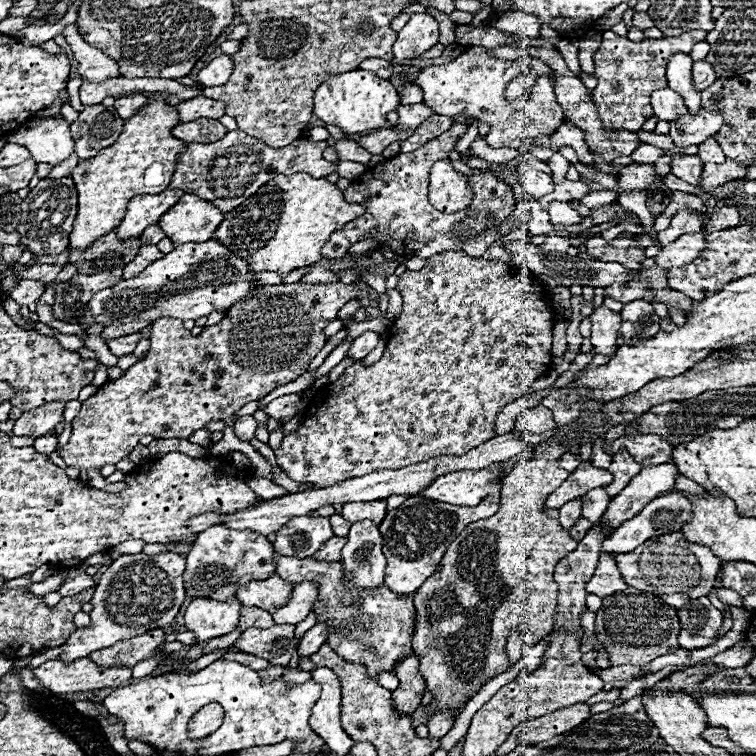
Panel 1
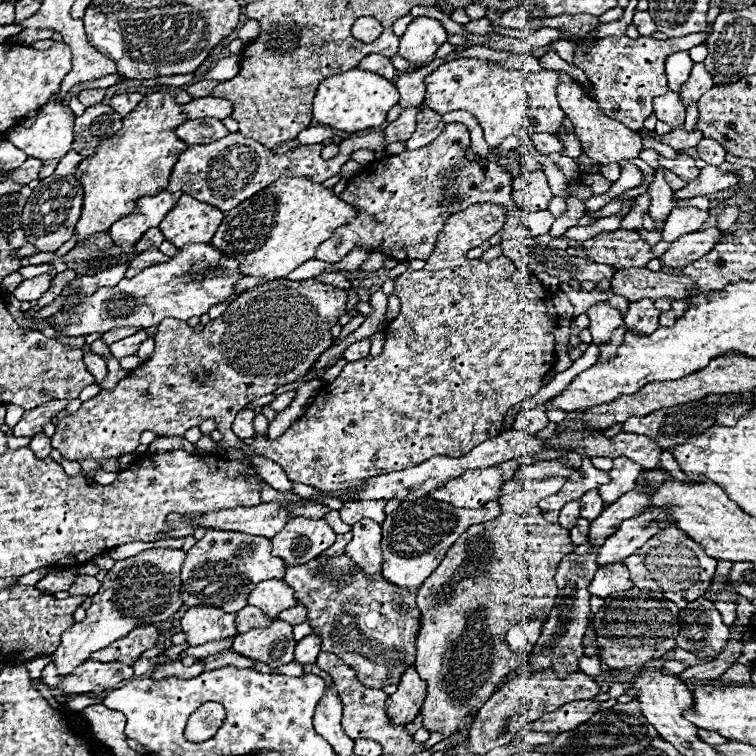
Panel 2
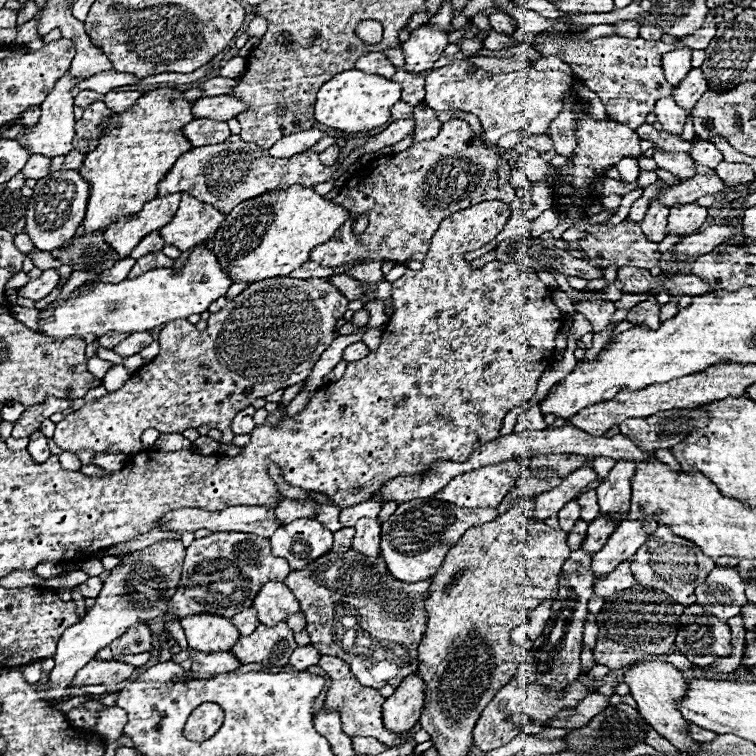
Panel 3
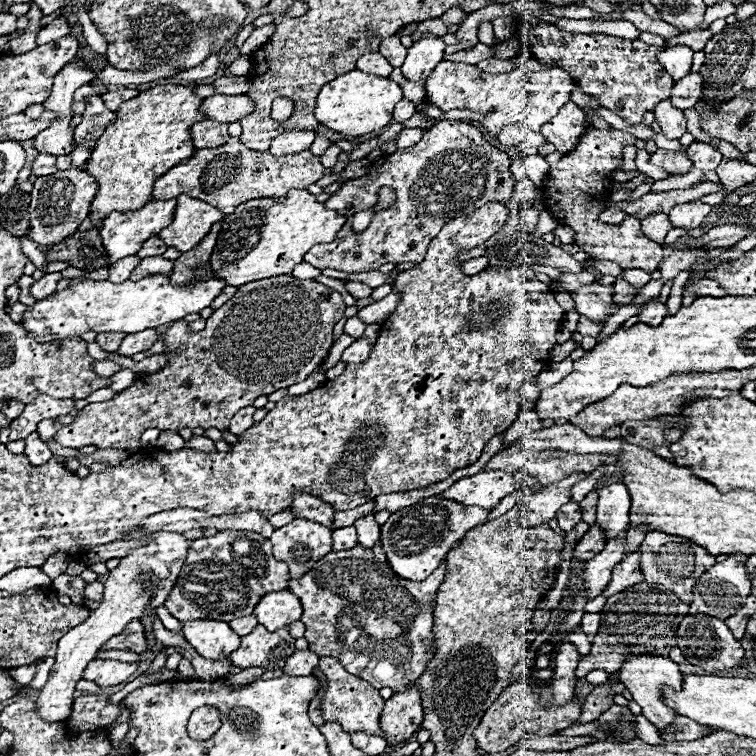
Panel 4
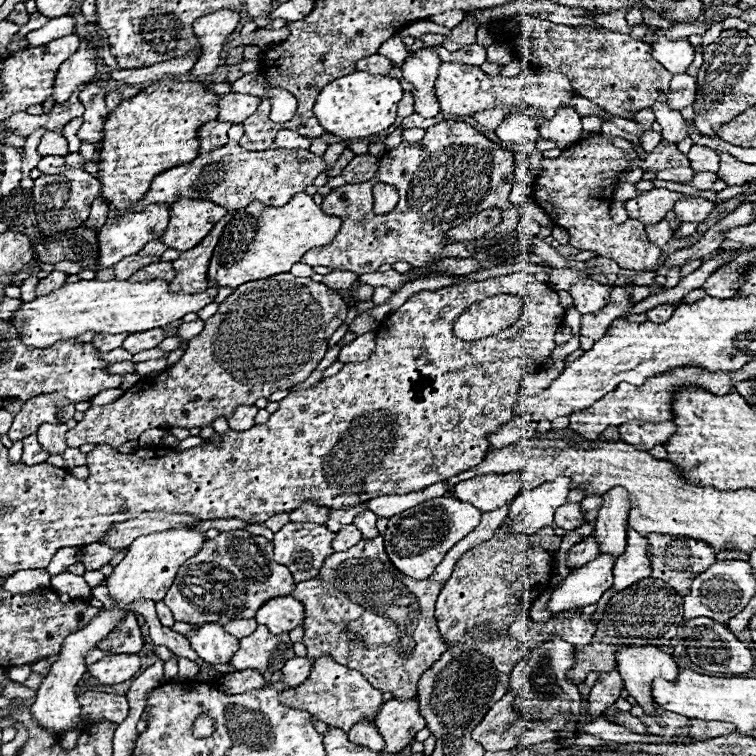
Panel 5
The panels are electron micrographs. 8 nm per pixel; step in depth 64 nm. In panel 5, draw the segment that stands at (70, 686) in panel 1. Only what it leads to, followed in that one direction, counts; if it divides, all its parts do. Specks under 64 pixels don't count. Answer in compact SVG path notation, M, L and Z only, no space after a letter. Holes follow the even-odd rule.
M114 654L88 666L88 674L102 684L120 684L130 680L140 670L140 664L138 654Z

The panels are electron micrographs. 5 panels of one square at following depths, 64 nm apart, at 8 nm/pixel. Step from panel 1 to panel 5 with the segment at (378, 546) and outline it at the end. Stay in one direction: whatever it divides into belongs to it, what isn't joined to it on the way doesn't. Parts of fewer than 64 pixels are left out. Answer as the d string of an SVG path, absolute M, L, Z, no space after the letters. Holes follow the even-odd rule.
M364 510L360 512L356 518L354 518L354 524L358 526L358 530L362 532L362 538L374 538L378 536L378 530L376 530L376 520L378 516L370 510Z

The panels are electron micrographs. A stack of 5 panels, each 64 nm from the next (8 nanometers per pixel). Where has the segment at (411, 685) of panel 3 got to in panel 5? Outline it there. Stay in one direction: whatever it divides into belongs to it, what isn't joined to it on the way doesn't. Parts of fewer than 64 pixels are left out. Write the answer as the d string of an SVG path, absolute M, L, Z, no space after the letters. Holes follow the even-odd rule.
M416 698L388 700L378 710L374 724L386 742L382 752L400 754L412 742L414 734L424 728L424 718L418 712Z

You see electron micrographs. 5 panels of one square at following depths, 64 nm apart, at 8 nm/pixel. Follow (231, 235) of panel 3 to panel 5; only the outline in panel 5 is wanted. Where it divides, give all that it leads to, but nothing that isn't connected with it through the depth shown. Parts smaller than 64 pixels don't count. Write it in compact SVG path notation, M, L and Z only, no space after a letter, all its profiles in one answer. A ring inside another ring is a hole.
M306 192L292 196L282 208L252 202L246 208L240 208L224 228L208 266L208 286L238 288L246 282L290 272L290 266L300 262L306 250L332 242L340 224L342 222L336 216L324 214Z

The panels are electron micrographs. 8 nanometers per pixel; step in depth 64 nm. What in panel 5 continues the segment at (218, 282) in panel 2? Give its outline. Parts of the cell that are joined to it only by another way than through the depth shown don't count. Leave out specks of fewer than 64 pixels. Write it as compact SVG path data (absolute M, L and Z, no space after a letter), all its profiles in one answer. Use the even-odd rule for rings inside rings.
M78 280L74 284L64 284L44 296L36 296L32 302L22 302L22 306L10 316L18 338L28 346L52 346L54 342L76 338L84 332L144 332L152 328L164 328L166 324L182 318L188 312L198 312L206 304L214 302L218 288L206 288L200 294L172 294L164 280L150 282L100 282L100 280Z

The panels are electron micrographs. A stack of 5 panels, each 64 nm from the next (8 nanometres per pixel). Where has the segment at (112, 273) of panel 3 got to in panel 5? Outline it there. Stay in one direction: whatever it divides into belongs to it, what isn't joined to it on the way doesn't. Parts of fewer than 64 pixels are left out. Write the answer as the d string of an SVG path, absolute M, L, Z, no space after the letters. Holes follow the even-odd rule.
M134 254L134 256L128 256L128 258L120 260L120 262L114 266L116 280L130 278L136 270L140 270L140 268L146 266L148 262L154 262L156 258L160 258L160 256L140 256L140 254Z

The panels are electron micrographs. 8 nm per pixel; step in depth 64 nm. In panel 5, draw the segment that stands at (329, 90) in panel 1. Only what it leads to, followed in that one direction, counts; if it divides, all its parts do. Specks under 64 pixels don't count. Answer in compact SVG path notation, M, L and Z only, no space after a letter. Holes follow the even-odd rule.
M352 72L348 76L336 78L320 92L314 104L314 116L318 118L320 126L326 132L340 136L342 140L360 140L360 138L380 134L382 130L394 124L402 94L404 90L400 82L394 78L380 76L380 74Z

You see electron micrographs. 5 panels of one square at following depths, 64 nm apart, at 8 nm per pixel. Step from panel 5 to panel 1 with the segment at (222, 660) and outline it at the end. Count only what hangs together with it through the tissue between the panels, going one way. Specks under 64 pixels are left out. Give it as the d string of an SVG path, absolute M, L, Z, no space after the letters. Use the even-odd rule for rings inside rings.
M198 598L188 604L184 624L196 634L196 642L208 642L236 630L240 608L242 604L238 600L216 602L210 598Z

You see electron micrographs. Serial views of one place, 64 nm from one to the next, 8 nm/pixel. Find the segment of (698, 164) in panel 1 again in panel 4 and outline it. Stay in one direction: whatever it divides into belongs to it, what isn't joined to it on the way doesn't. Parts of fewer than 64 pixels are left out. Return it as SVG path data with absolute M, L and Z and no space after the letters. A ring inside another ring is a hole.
M682 150L674 152L674 172L676 174L684 174L690 168L692 168L692 160L686 156L686 152L682 152Z

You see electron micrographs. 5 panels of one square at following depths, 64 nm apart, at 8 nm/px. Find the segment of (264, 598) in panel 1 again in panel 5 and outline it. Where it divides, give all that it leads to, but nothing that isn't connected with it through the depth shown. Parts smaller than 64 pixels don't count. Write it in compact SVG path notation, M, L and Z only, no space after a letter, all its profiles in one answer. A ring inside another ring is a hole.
M278 596L268 600L258 612L256 622L268 626L272 634L282 634L284 630L294 630L304 626L304 606L292 596Z

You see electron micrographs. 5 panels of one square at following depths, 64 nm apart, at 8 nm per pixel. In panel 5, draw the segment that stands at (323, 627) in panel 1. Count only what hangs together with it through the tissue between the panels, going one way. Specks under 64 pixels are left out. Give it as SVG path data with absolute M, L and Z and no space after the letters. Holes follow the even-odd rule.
M292 658L292 660L288 660L284 666L282 666L282 676L280 676L280 680L288 686L288 688L294 688L294 686L298 686L298 684L302 684L306 678L308 678L308 674L310 674L310 666L312 666L312 662L314 660L310 660L310 658Z

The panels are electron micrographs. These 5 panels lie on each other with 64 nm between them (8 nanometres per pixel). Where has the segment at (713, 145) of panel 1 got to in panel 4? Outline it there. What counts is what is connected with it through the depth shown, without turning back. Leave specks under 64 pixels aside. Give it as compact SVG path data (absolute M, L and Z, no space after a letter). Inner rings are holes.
M694 142L686 154L692 158L692 164L694 168L700 168L700 170L716 170L720 160L722 160L722 154L712 148L710 144L702 144L702 142Z

